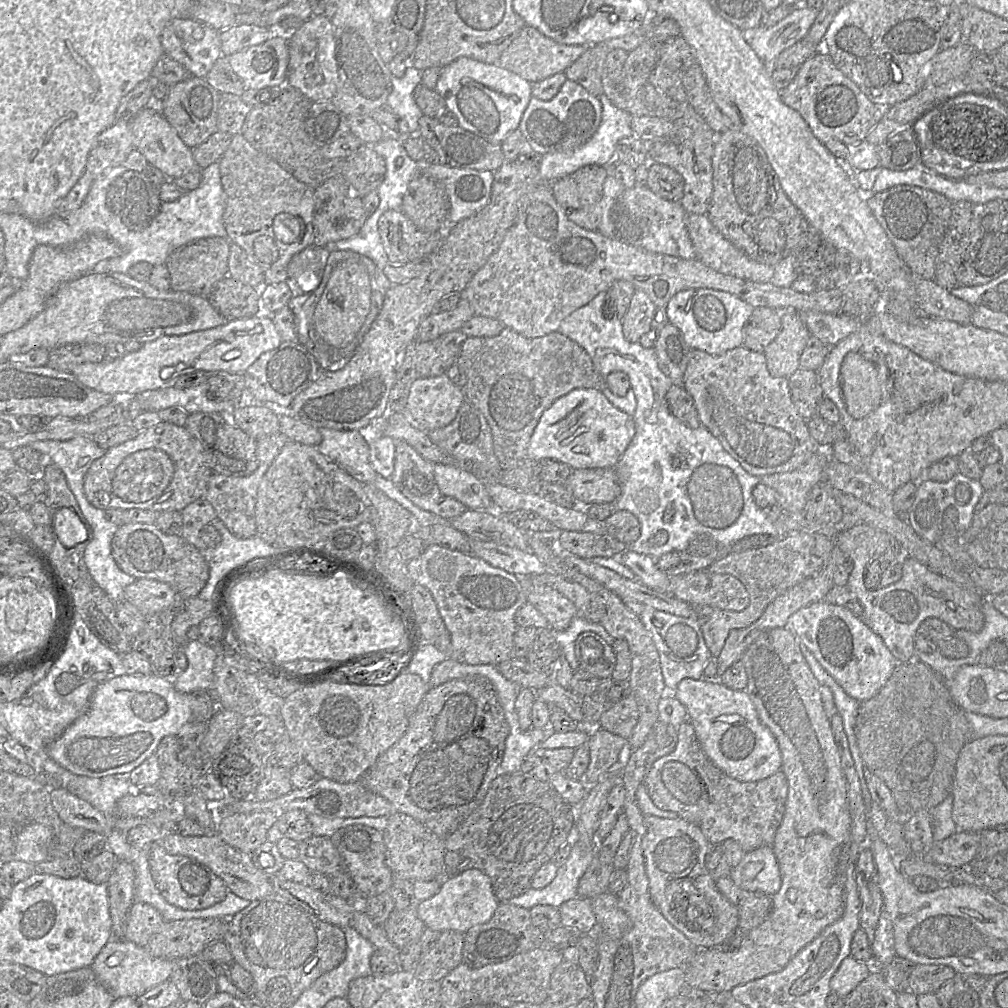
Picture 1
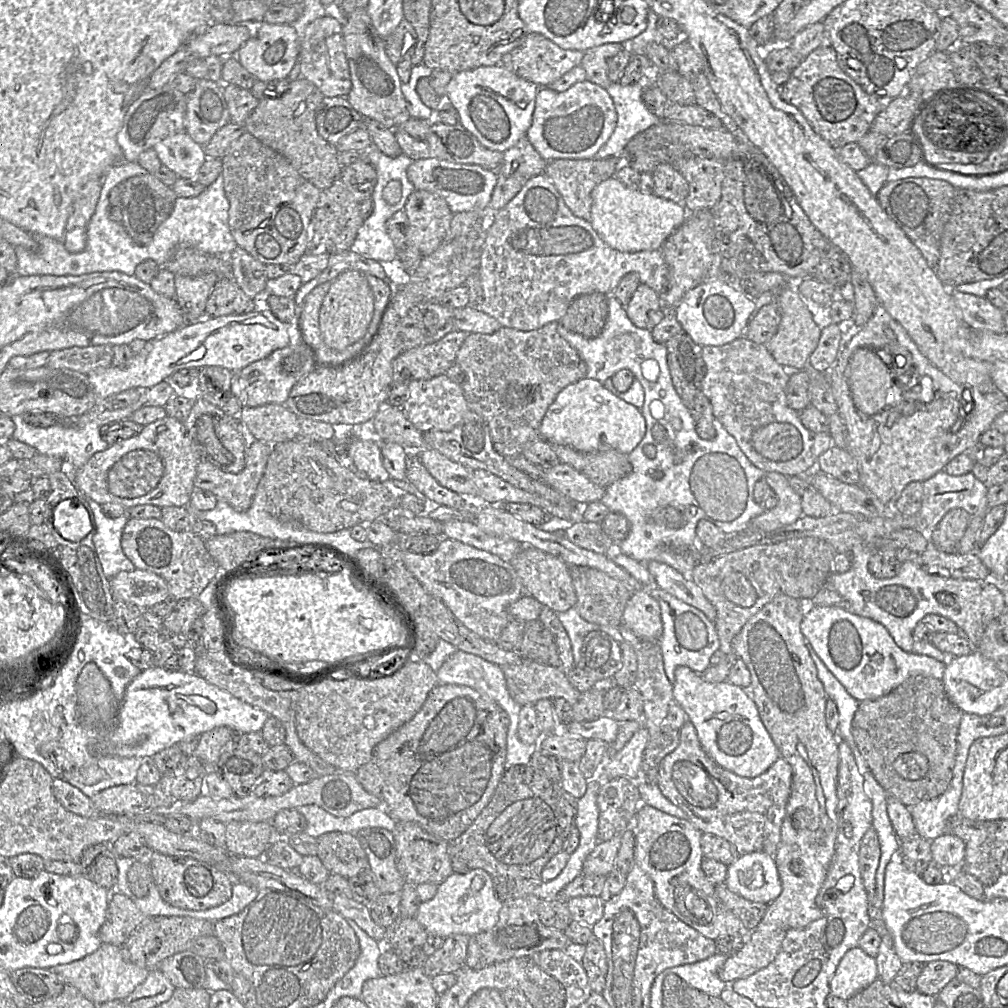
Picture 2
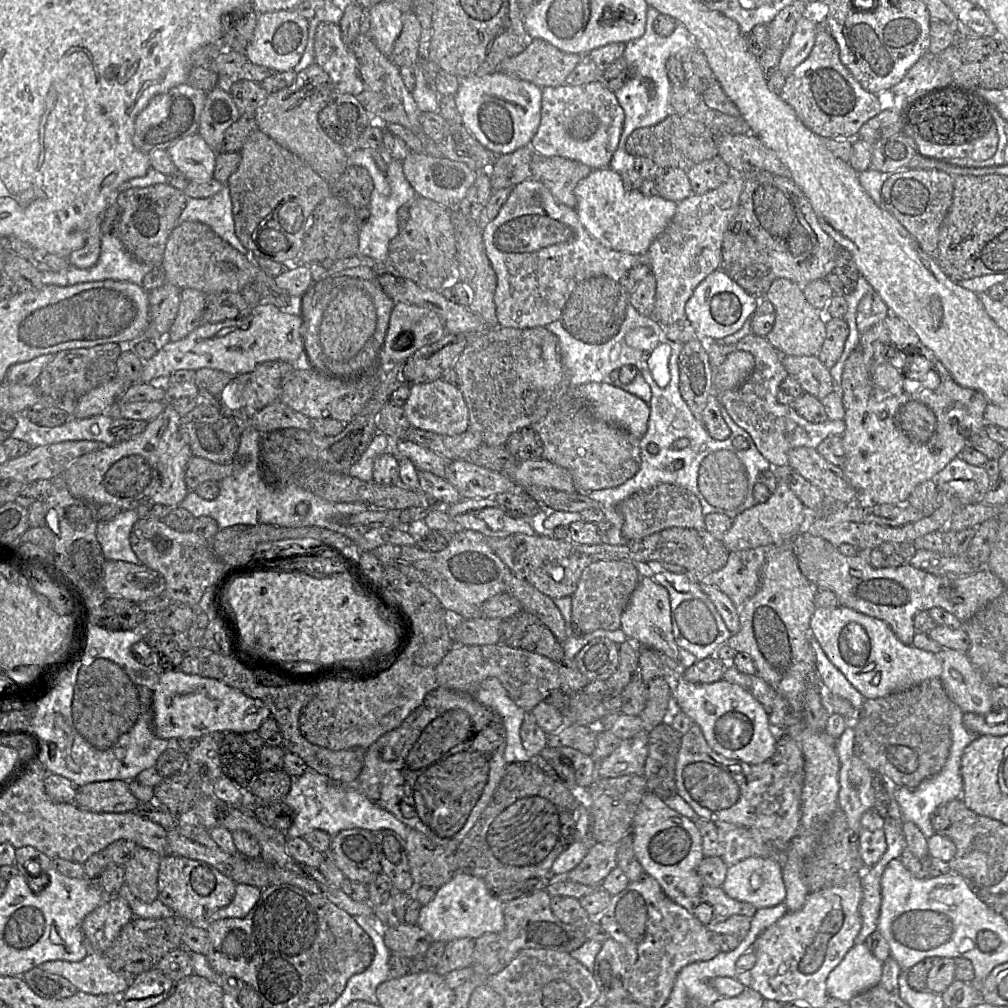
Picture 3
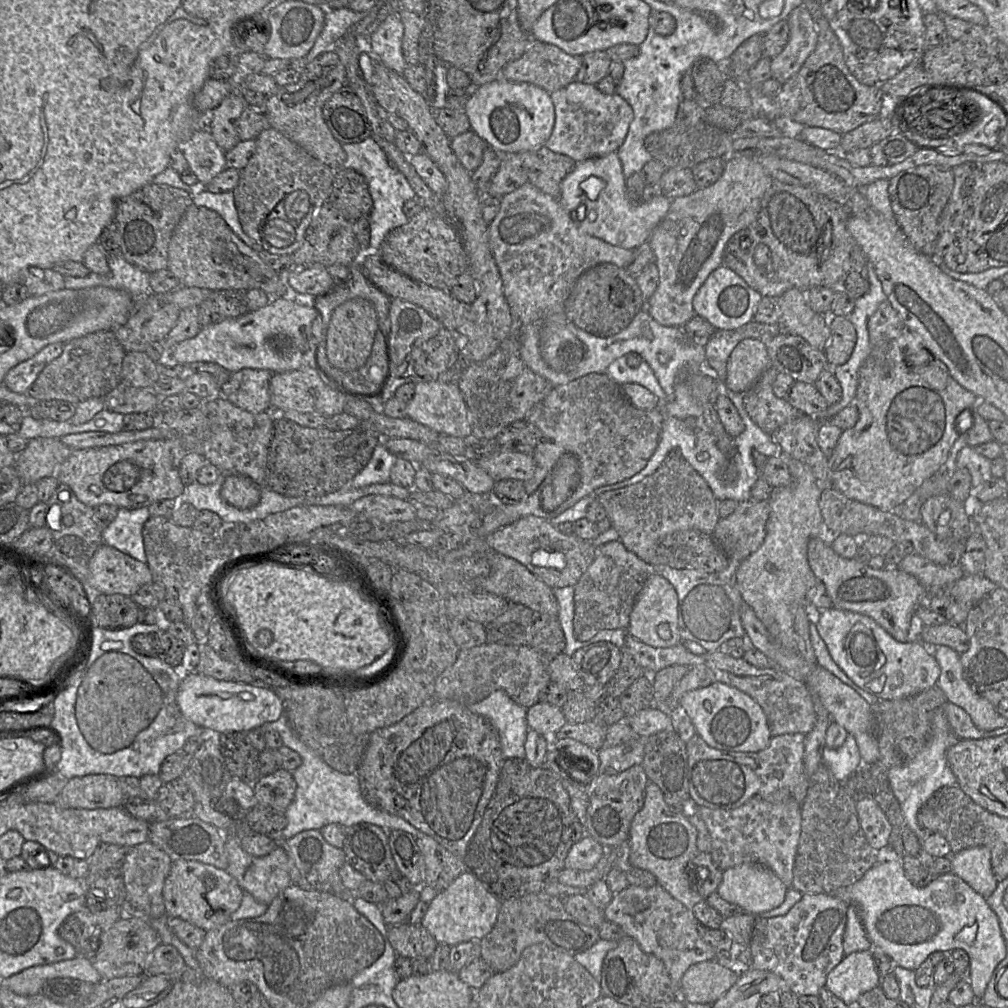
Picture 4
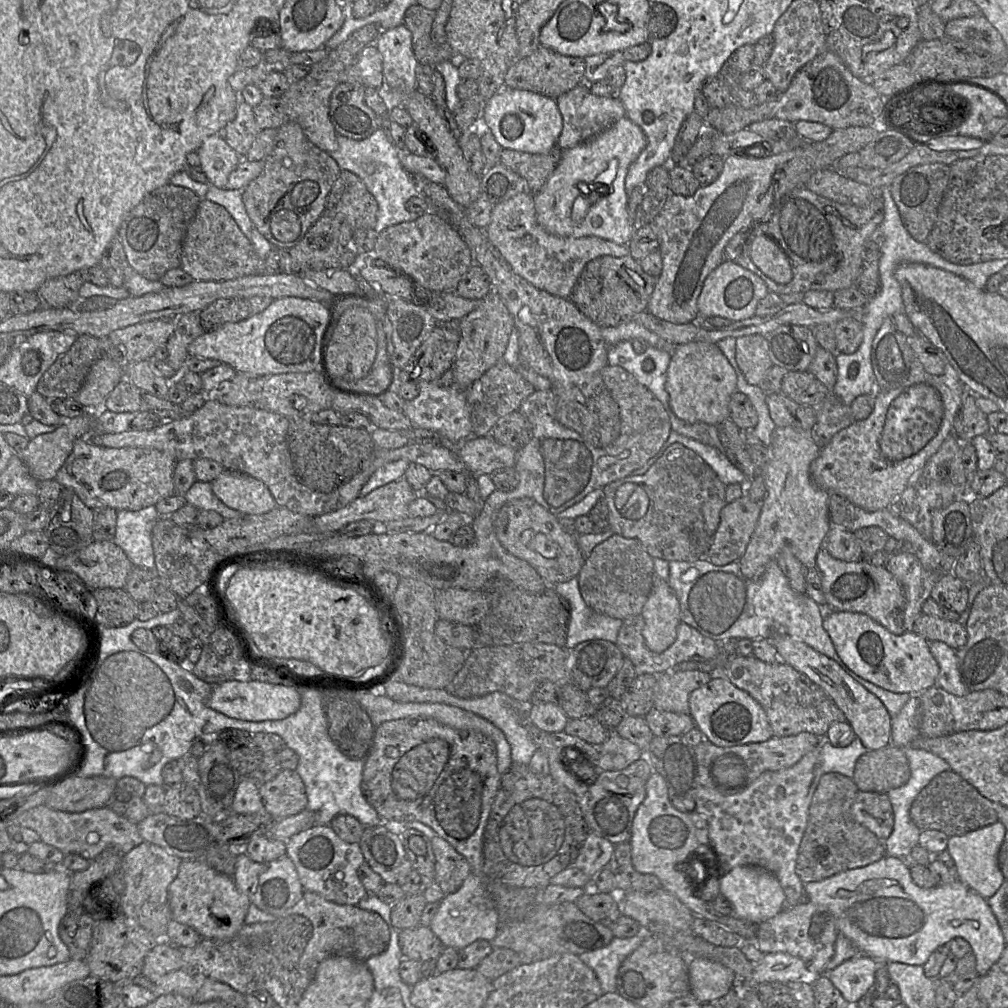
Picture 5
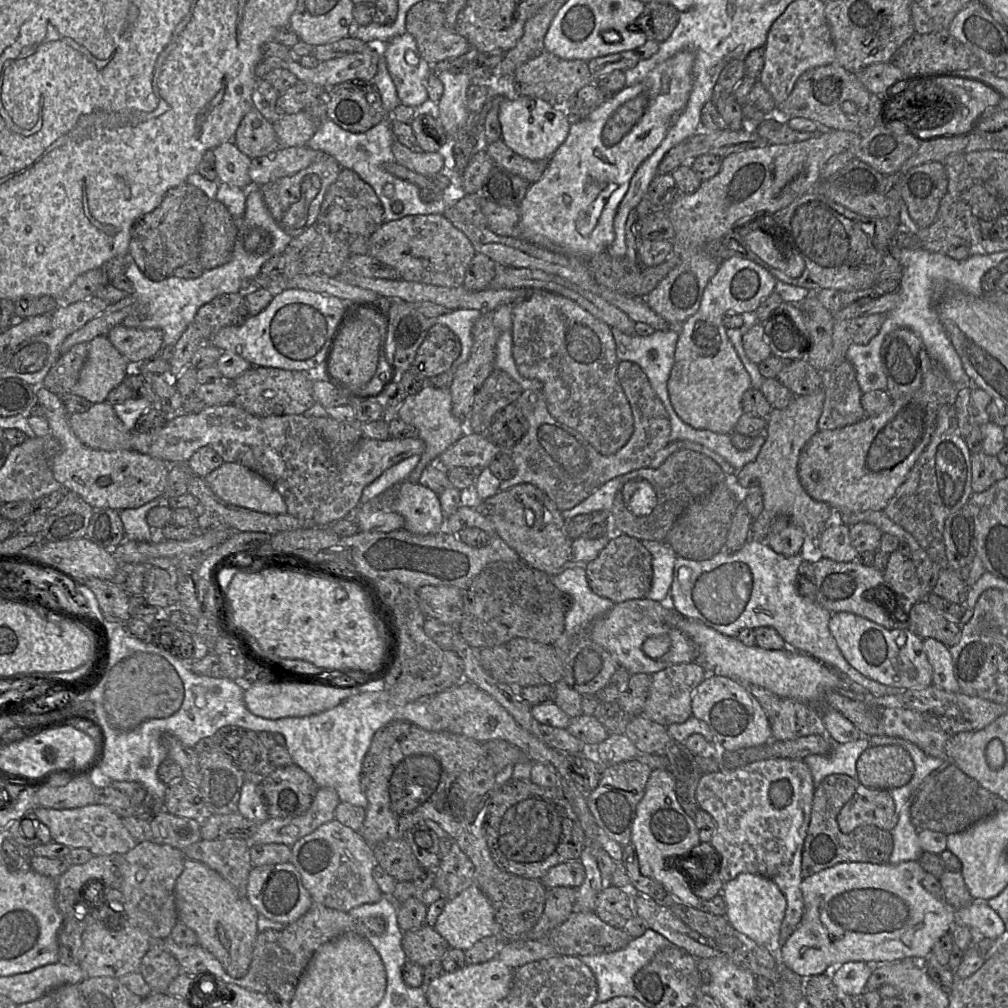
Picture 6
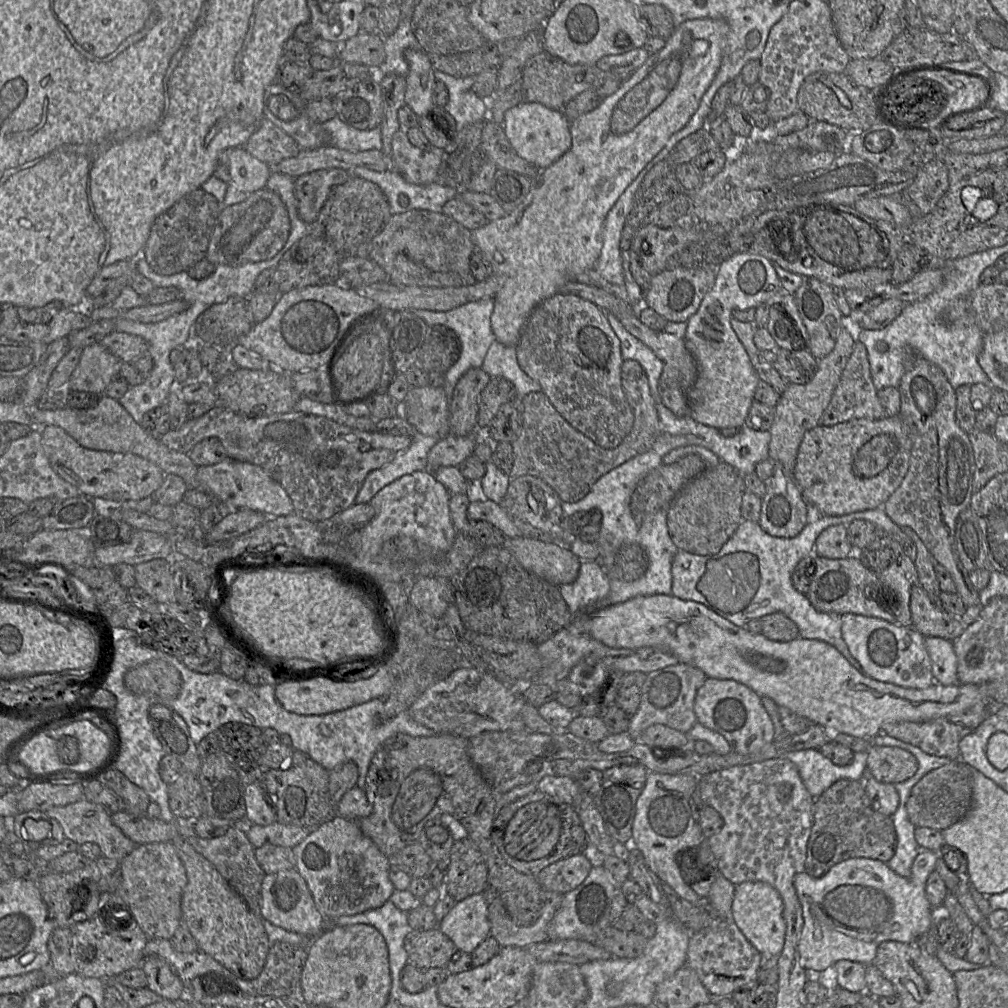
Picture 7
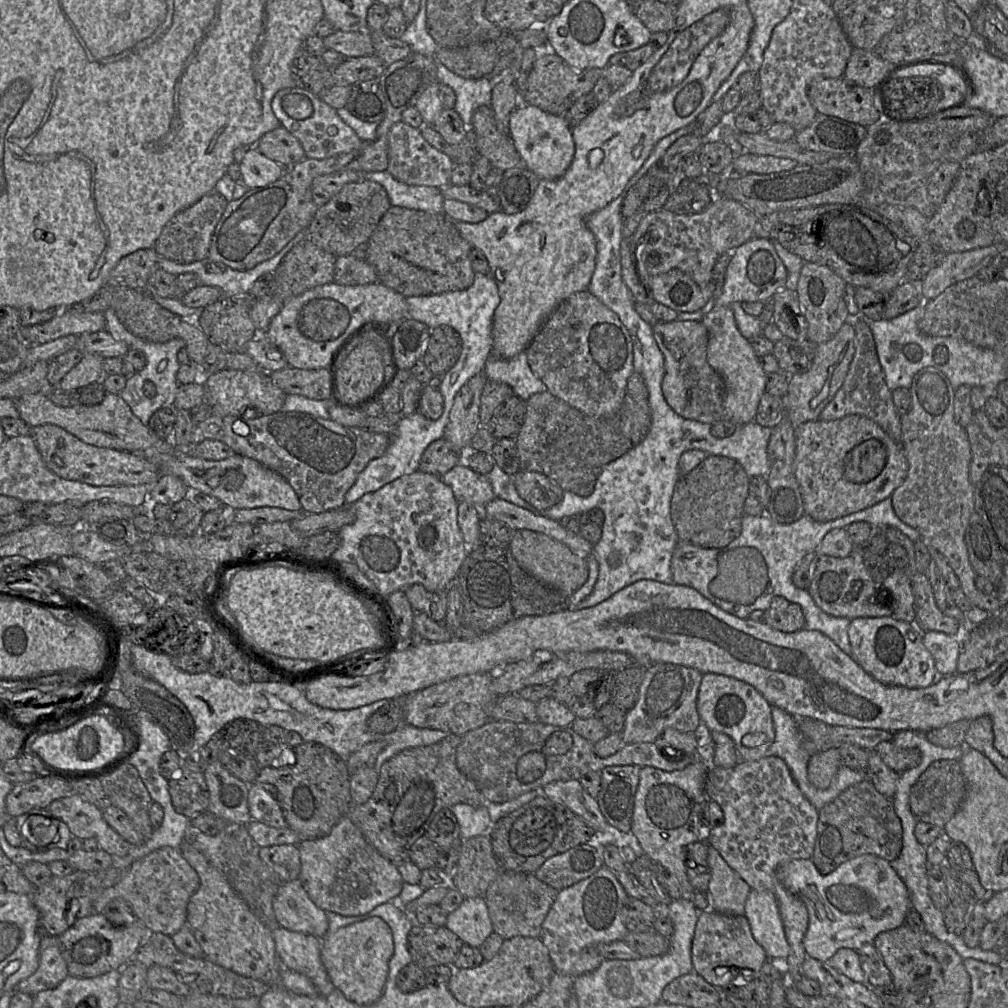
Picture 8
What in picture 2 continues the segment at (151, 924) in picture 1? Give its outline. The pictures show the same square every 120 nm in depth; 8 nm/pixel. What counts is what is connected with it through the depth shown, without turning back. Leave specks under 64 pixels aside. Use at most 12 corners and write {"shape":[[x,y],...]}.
{"shape":[[113,892],[99,930],[121,946],[145,919],[132,900]]}

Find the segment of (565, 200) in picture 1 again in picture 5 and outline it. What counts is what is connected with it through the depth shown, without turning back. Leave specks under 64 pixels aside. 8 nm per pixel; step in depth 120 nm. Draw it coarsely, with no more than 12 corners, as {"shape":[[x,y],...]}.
{"shape":[[502,149],[499,162],[540,192],[560,162],[547,153]]}

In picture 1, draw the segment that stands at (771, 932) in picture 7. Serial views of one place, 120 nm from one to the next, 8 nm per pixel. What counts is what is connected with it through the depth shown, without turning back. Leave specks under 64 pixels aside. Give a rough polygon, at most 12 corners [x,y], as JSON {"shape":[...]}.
{"shape":[[772,846],[746,852],[729,877],[774,895],[781,875]]}

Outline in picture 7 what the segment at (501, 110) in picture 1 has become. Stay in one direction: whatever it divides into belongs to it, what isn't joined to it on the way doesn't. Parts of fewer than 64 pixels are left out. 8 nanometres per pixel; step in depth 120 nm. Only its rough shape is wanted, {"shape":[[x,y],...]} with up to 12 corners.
{"shape":[[522,101],[503,128],[518,155],[541,170],[572,144],[564,113]]}

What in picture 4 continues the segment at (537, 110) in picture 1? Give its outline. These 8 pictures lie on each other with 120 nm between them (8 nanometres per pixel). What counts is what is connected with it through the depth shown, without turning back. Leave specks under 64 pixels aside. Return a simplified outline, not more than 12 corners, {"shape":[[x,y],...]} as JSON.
{"shape":[[578,81],[550,93],[544,146],[576,163],[618,151],[621,96]]}

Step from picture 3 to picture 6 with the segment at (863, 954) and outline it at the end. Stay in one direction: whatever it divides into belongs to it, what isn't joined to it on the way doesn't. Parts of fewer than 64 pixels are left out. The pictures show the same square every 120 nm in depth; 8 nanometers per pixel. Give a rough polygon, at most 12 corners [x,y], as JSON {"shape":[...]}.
{"shape":[[863,961],[838,966],[832,981],[841,994],[866,989],[873,965]]}

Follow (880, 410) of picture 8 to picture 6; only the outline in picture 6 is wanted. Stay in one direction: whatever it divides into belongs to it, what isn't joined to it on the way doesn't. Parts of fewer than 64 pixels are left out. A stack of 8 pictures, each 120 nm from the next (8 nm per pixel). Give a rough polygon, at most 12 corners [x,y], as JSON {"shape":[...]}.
{"shape":[[851,362],[824,374],[818,430],[867,417]]}

